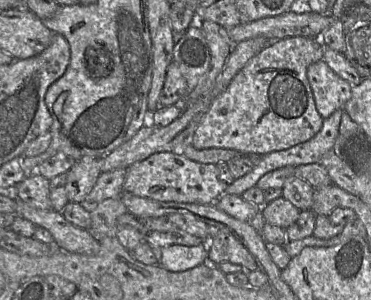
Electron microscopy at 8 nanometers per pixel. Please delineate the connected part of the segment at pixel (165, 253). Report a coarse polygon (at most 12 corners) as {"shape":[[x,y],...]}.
{"shape":[[208,244],[169,245],[159,264],[181,272],[208,263]]}

